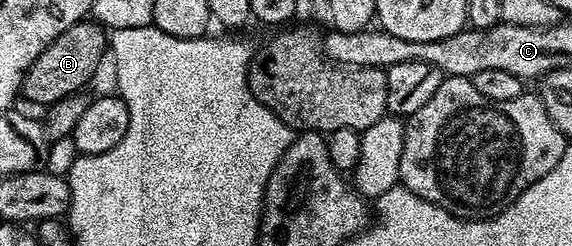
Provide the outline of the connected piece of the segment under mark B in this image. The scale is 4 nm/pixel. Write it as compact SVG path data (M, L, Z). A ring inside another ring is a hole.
M96 21L76 23L66 29L30 65L20 86L23 98L32 103L47 105L54 101L62 101L62 97L74 95L85 90L84 86L96 75L100 62L106 59L106 31Z

